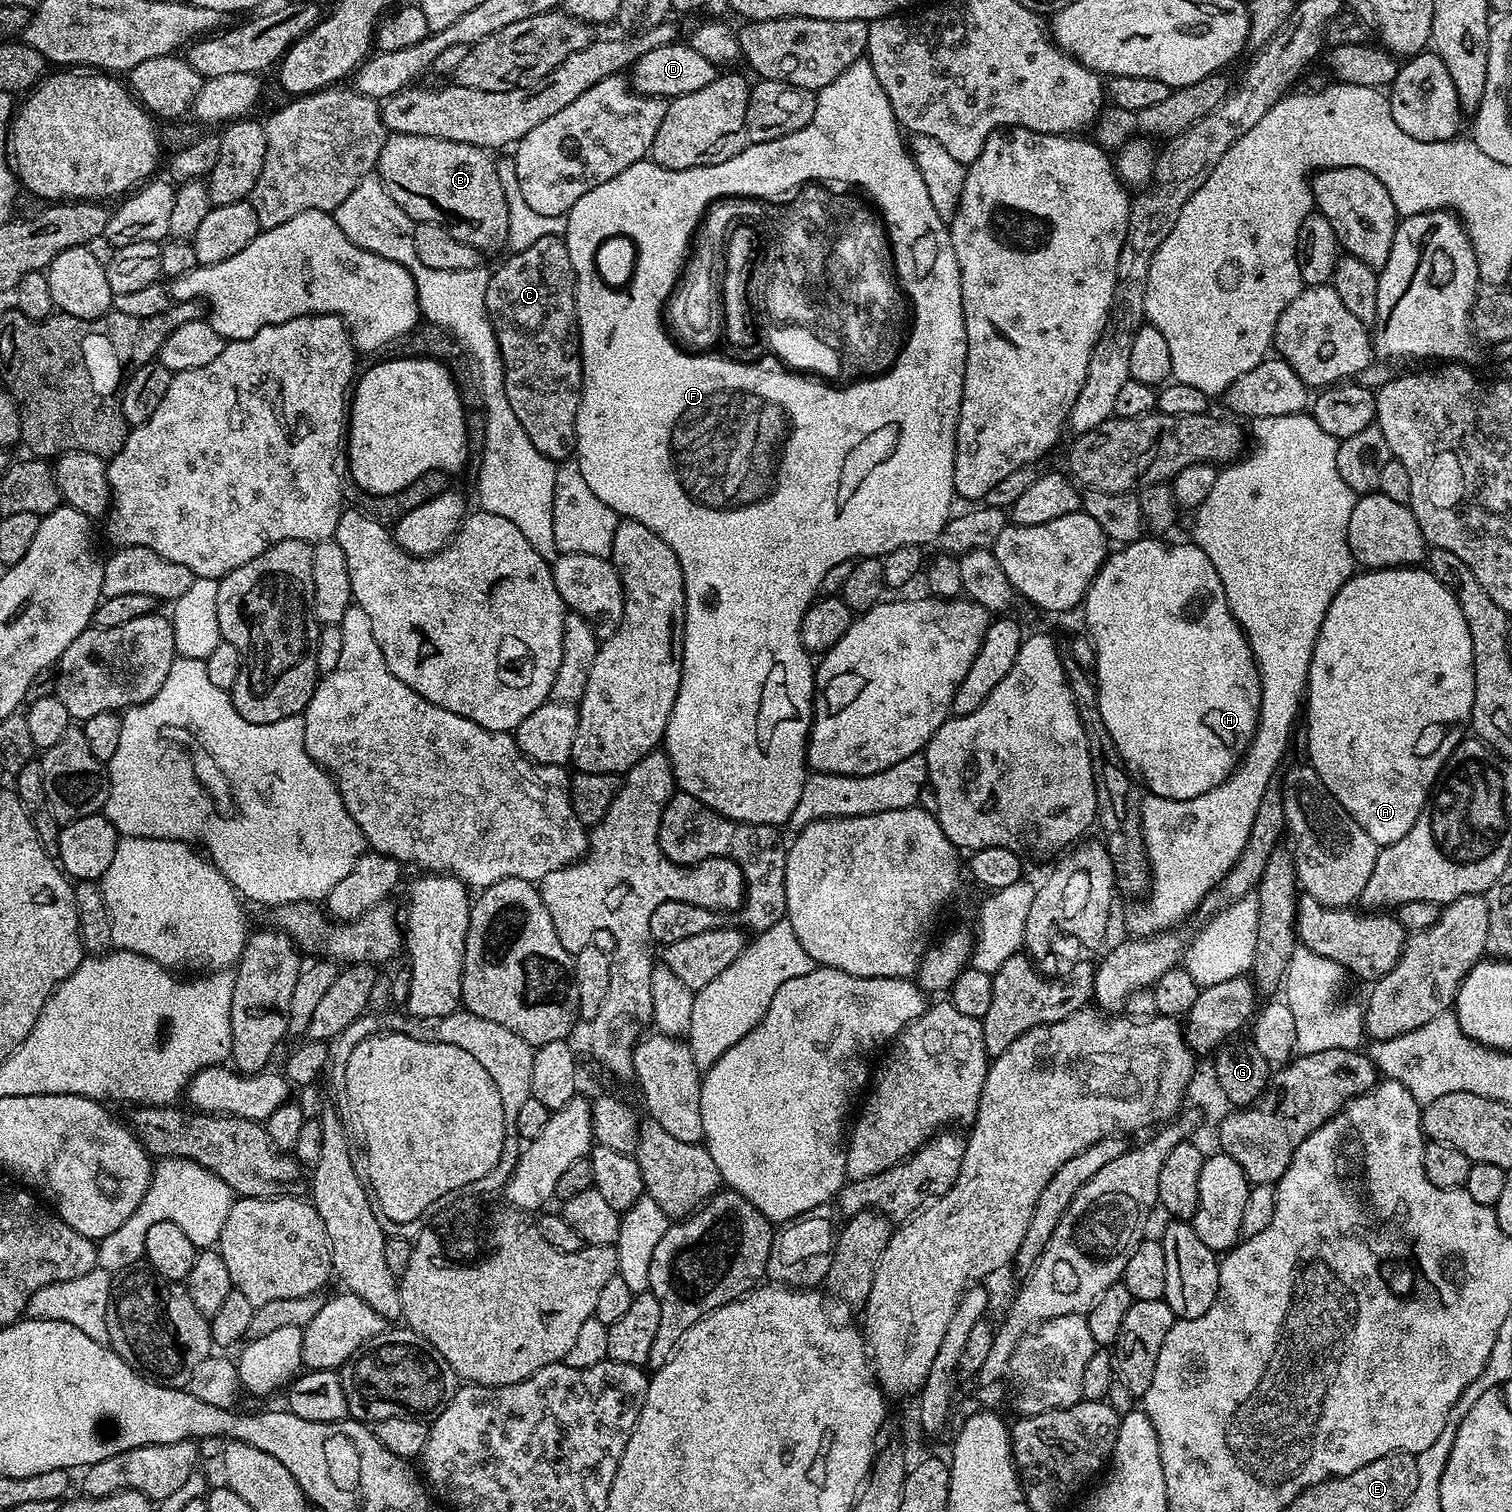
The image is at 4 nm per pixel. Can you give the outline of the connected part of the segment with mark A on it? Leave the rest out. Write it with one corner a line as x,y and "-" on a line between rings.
1416,566
1411,570
1360,570
1348,580
1342,590
1334,596
1326,618
1322,618
1322,630
1316,639
1316,652
1310,662
1308,686
1306,689
1306,720
1308,716
1308,757
1307,763
1318,774
1320,781
1338,798
1338,802
1374,838
1377,846
1393,844
1414,826
1418,814
1430,799
1430,793
1441,772
1448,764
1448,756
1465,739
1466,729
1472,719
1472,699
1474,698
1474,674
1472,668
1472,639
1466,626
1466,618
1456,605
1454,594
1446,590
1442,582
1433,578
1432,573

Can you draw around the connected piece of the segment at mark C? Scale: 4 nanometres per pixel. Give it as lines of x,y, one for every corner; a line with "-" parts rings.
552,235
539,238
538,242
527,247
526,250
512,252
509,257
509,260
497,272
493,271
489,275
488,285
486,286
486,310
490,322
494,326
494,334
498,338
498,350
502,354
506,398
510,398
510,407
514,409
518,422
522,422
522,430
526,430
530,442
534,442
534,446
538,446
538,450
542,450
542,454
546,454
546,458
564,462
576,451
576,415
580,405
580,389
584,387
582,358
580,356
580,327
576,313
576,275
574,274
574,266
570,262
570,250
565,246
559,235

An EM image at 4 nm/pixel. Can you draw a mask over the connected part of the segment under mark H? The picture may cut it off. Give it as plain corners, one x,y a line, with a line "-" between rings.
1141,538
1133,544
1117,547
1088,587
1082,613
1084,612
1084,620
1088,623
1086,632
1096,644
1094,679
1098,690
1098,710
1102,710
1106,730
1110,730
1110,738
1114,738
1114,746
1118,746
1118,754
1124,760
1124,767
1151,795
1167,800
1189,800
1198,798
1214,790
1214,786
1224,783
1235,771
1238,758
1247,752
1248,743
1252,741
1260,717
1260,675
1248,636
1228,605
1226,590
1222,586
1222,578
1218,578
1218,570
1214,570
1214,562
1210,562
1210,558
1206,558
1204,551
1198,547
1163,544
1160,540
1163,539

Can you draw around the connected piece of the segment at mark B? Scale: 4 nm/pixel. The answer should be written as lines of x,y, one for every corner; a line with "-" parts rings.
392,134
382,146
375,171
386,186
390,198
410,219
421,224
443,224
451,236
466,246
474,246
481,254
496,252
507,245
507,200
499,182
497,161
483,148
466,142
450,142
446,138
430,138
418,134

